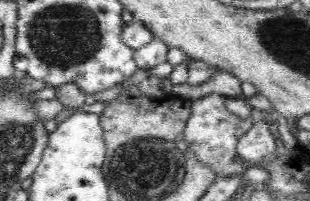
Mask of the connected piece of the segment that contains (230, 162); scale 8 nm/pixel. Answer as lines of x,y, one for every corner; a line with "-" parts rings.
220,94
202,96
192,104
193,116
189,116
184,128
184,141
199,157
201,164
207,164
216,173
216,178
245,174
252,166
245,163
239,156
236,147
239,139
251,130
254,121
249,118
239,118
225,107
225,99

